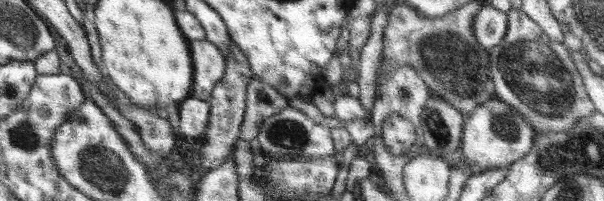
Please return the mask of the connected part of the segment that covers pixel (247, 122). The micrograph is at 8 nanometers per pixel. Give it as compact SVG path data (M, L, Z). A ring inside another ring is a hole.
M256 77L252 79L246 89L245 112L238 141L242 139L242 141L250 142L254 139L258 135L263 121L272 114L287 108L289 101L274 87L266 85Z

